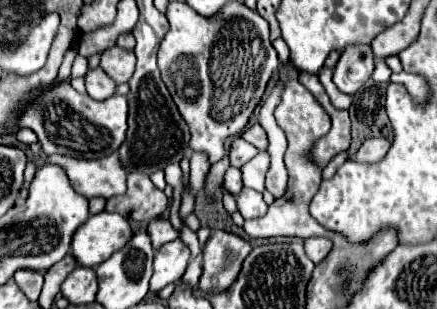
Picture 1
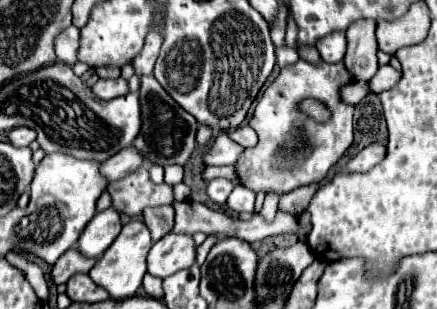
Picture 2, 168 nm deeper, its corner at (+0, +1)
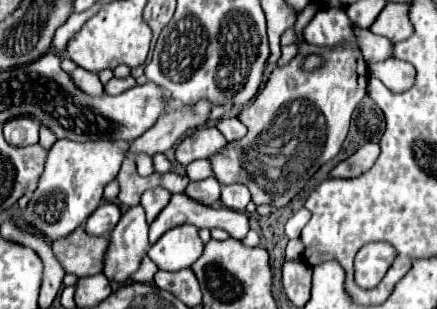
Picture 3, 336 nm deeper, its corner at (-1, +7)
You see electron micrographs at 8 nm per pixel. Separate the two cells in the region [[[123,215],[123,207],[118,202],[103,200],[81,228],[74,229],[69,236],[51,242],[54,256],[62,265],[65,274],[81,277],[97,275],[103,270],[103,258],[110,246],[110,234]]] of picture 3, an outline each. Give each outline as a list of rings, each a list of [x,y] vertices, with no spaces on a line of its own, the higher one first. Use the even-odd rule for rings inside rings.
[[[103,200],[82,227],[91,236],[110,235],[120,221],[121,215],[123,215],[123,207],[118,202]]]
[[[81,227],[74,229],[66,238],[51,242],[51,246],[65,274],[81,278],[102,272],[110,240],[110,235],[91,236]]]

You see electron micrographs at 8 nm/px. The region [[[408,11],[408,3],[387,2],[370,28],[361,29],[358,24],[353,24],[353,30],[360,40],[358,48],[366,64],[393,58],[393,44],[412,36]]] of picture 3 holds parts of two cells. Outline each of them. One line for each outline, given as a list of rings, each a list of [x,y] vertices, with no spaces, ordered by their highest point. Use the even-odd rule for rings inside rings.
[[[387,2],[369,29],[374,35],[387,37],[392,44],[404,41],[413,33],[408,11],[408,3]]]
[[[353,24],[353,30],[360,40],[358,48],[366,64],[379,63],[393,58],[393,44],[379,35],[374,35],[370,29],[361,29],[358,24]]]

